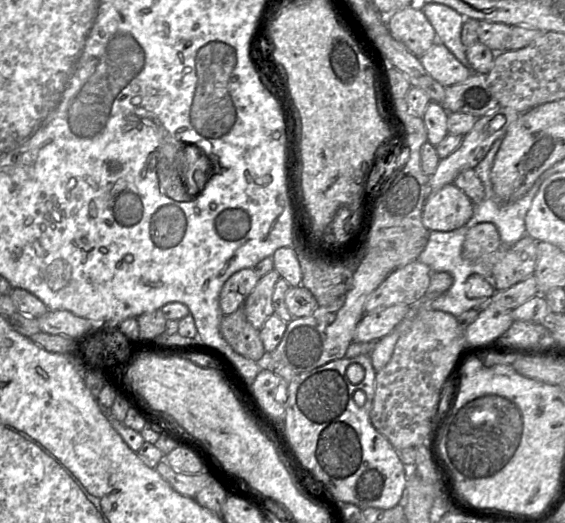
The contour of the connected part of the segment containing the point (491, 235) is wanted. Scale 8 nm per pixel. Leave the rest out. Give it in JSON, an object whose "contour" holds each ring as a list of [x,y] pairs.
{"contour":[[[479,223],[471,227],[462,245],[462,257],[474,265],[482,266],[494,278],[497,292],[507,290],[532,276],[536,267],[537,242],[525,235],[513,245],[504,244],[492,223]]]}

